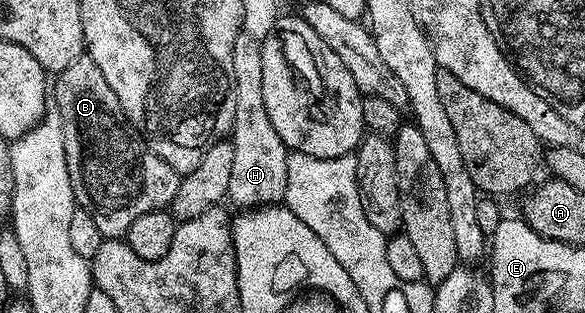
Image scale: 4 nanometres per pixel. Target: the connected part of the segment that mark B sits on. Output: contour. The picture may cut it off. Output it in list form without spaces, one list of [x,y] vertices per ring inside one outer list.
[[[87,54],[78,57],[74,62],[70,62],[70,66],[66,66],[66,70],[62,70],[54,80],[54,100],[56,96],[56,108],[60,123],[64,126],[64,149],[66,150],[66,166],[70,170],[70,186],[76,195],[76,203],[81,208],[85,208],[90,214],[90,218],[94,218],[98,230],[106,238],[124,238],[127,237],[130,230],[130,222],[134,222],[134,218],[139,218],[142,214],[150,214],[159,208],[167,209],[171,205],[174,194],[180,185],[181,173],[175,172],[169,164],[161,158],[157,152],[153,152],[148,146],[148,141],[141,138],[124,119],[124,111],[122,110],[122,102],[118,102],[118,94],[114,94],[114,90],[110,90],[110,82],[106,82],[106,77],[102,75],[102,70],[98,70],[98,66],[91,60]]]

